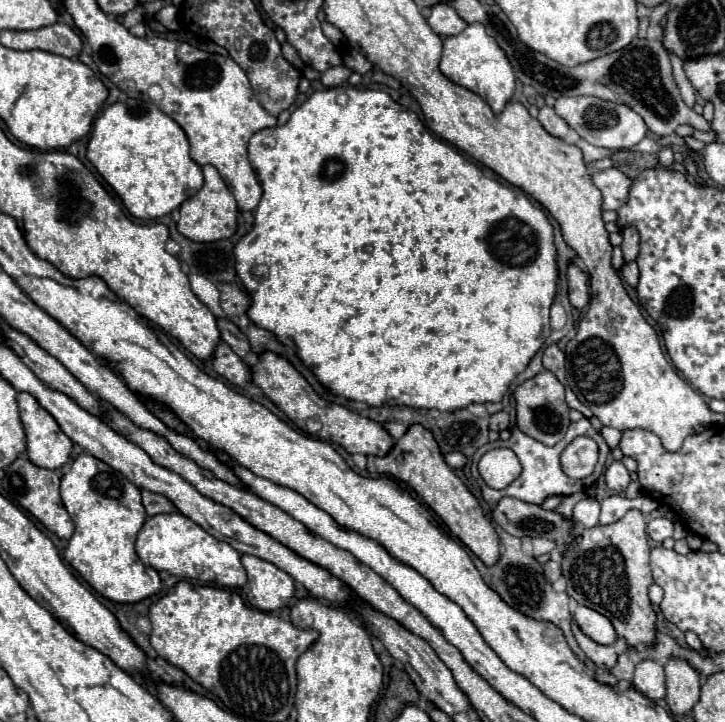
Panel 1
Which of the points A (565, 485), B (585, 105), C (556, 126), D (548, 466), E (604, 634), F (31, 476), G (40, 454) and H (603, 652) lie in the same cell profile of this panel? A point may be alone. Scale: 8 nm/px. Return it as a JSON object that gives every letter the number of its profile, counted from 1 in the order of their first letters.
{"A":1,"B":2,"C":3,"D":1,"E":4,"F":5,"G":6,"H":7}

